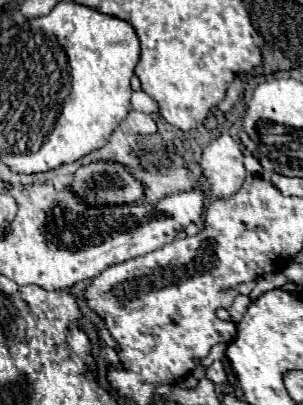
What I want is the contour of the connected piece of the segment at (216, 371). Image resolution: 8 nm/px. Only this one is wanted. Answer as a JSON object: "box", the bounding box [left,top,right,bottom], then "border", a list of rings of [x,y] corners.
{"box":[206,360,226,386],"border":[[[214,360],[208,368],[206,368],[206,376],[214,382],[214,384],[218,384],[218,386],[222,386],[224,382],[226,382],[226,372],[224,372],[224,364],[220,362],[220,360]]]}

